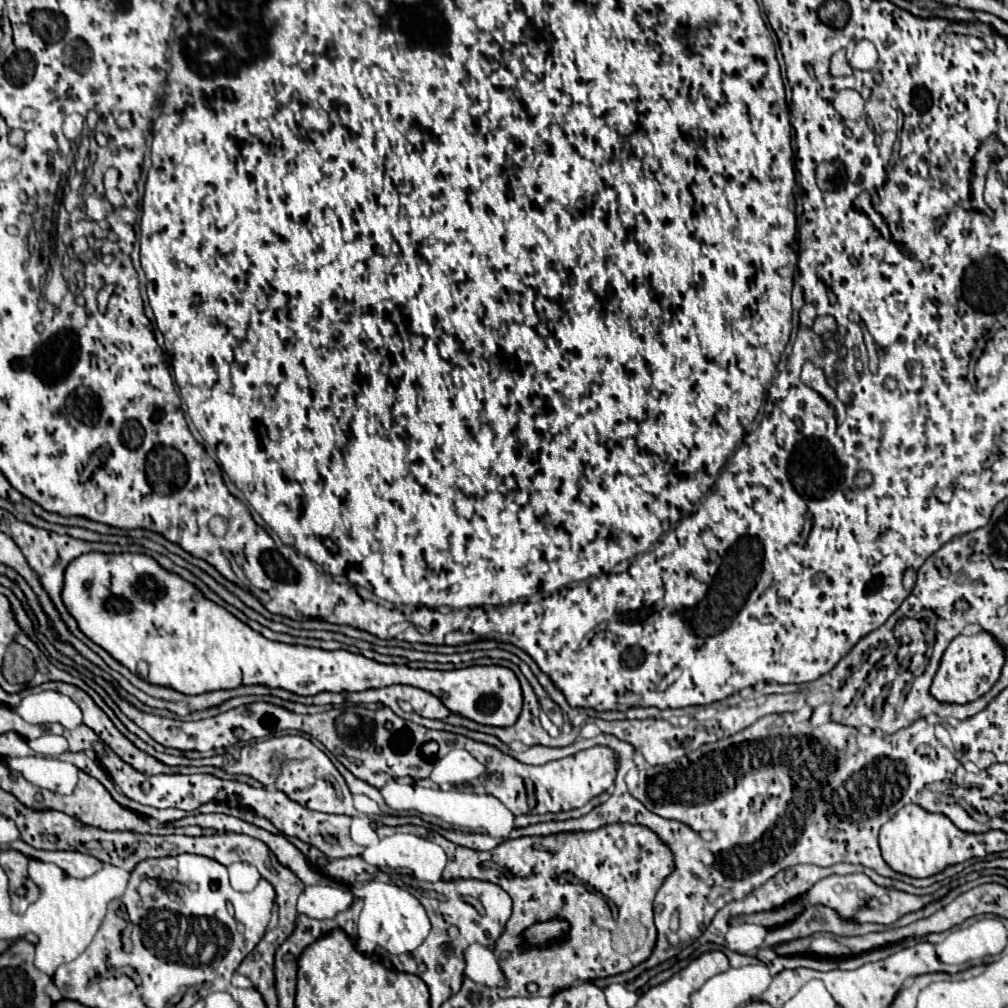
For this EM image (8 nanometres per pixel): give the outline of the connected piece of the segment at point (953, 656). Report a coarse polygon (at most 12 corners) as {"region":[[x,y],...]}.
{"region":[[989,633],[959,635],[931,695],[967,705],[995,685],[1003,651]]}

